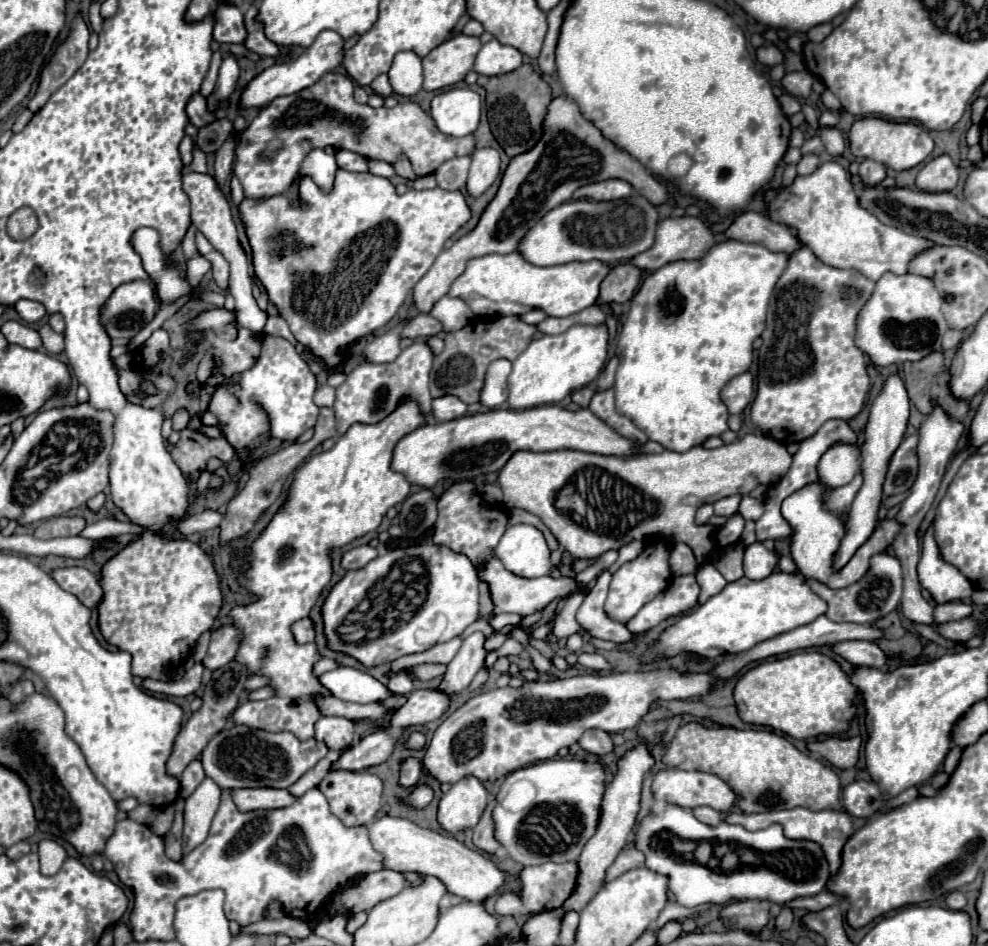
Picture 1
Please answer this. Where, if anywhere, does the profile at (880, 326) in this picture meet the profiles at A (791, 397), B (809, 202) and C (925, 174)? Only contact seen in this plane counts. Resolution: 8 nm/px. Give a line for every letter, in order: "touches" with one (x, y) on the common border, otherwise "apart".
A: touches (855, 325)
B: touches (891, 273)
C: apart

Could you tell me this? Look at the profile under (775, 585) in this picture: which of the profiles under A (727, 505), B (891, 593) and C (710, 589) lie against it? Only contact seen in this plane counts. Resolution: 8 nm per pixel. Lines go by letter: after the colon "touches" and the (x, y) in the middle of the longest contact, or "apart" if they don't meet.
A: apart
B: touches (817, 595)
C: touches (715, 594)

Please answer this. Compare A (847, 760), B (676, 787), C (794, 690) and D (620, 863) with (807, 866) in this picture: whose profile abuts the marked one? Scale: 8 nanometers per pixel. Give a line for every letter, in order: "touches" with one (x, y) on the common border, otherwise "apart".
A: apart
B: touches (677, 805)
C: apart
D: touches (639, 851)

